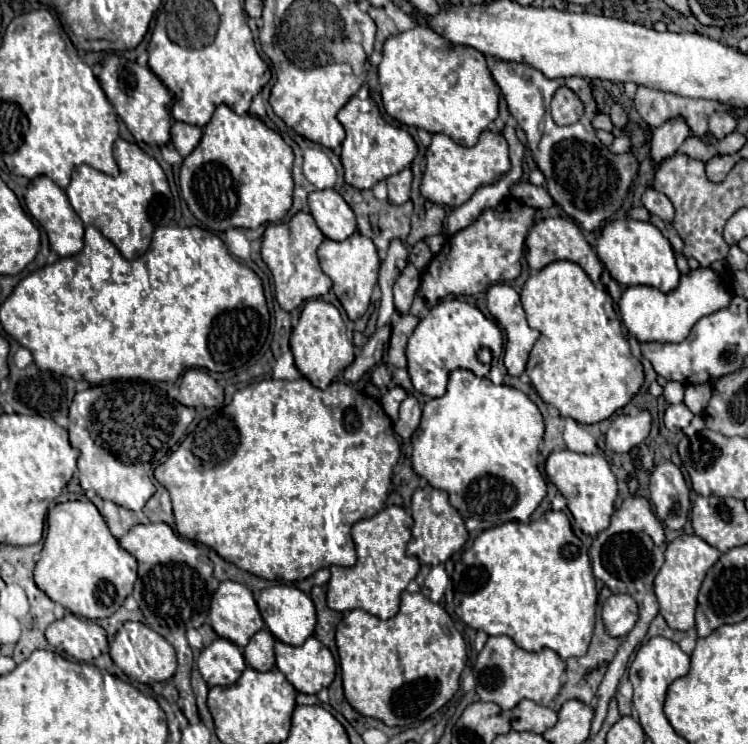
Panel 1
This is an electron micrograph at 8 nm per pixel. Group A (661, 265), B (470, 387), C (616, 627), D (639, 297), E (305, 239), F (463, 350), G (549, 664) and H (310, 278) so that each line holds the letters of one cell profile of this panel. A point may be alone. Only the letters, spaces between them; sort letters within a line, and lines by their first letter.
A
B
C
D
E H
F
G

